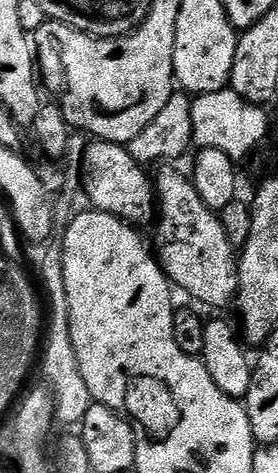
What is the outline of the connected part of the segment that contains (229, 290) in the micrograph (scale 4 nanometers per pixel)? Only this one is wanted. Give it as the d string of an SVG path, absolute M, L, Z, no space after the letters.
M166 171L156 179L162 224L158 231L166 244L160 251L160 262L175 288L187 291L194 299L210 307L233 304L238 294L238 260L236 249L224 233L219 212L204 203L193 182L178 171Z

